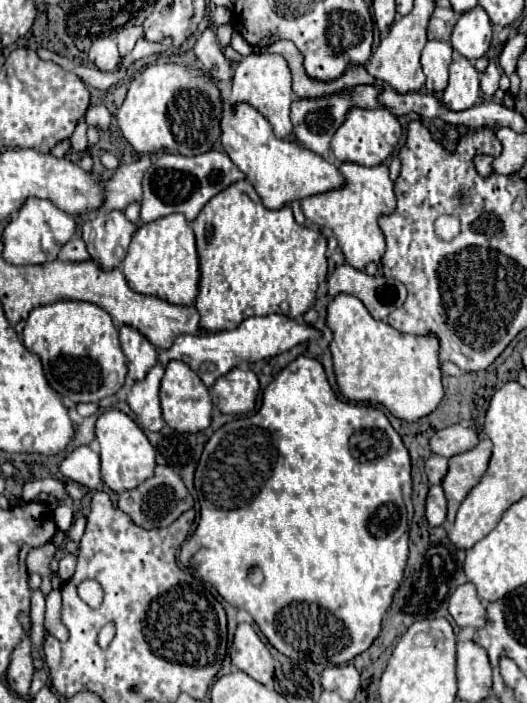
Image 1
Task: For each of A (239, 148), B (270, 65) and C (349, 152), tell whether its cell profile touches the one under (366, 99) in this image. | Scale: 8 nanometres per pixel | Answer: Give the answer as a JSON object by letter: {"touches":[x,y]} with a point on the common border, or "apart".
{"A":{"touches":[311,150]},"B":{"touches":[289,115]},"C":{"touches":[344,120]}}

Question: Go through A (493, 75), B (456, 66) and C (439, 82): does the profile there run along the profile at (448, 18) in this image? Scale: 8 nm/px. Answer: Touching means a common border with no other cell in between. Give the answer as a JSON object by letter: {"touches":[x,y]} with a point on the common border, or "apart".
{"A":"apart","B":"apart","C":{"touches":[439,40]}}

